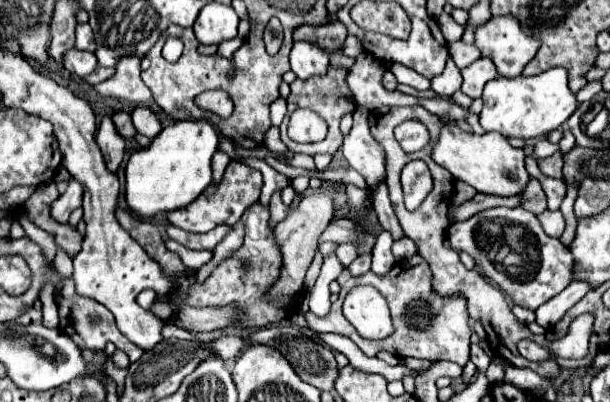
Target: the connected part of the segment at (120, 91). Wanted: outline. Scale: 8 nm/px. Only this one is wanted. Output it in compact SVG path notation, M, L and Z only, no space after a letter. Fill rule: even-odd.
M123 56L117 62L115 76L97 84L95 90L105 98L131 102L151 100L151 90L141 80L141 56Z

